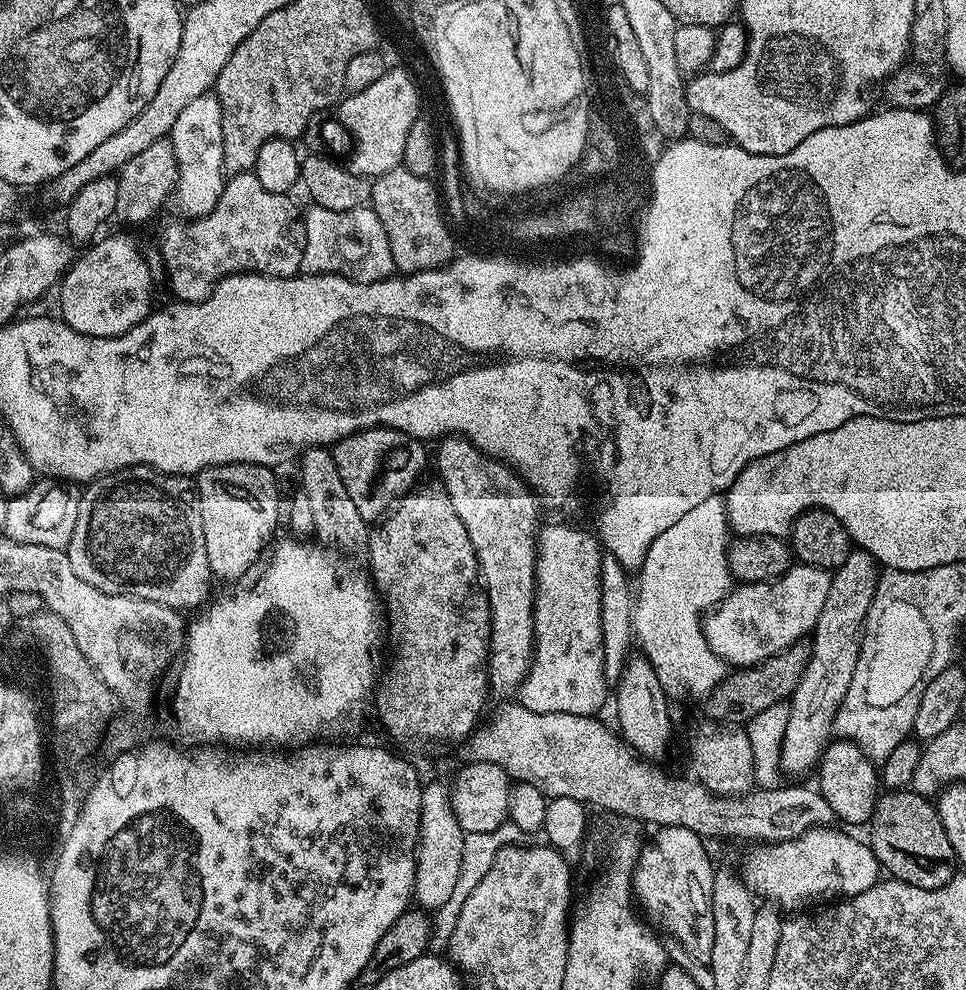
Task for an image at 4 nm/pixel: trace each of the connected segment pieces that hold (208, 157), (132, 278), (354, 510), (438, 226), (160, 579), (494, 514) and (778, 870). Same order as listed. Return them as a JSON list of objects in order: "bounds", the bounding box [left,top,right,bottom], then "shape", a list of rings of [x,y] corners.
[{"bounds":[170,92,226,218],"shape":[[[212,92],[202,94],[202,98],[194,98],[182,114],[178,114],[178,122],[174,122],[170,139],[174,146],[174,154],[178,158],[178,178],[174,204],[181,217],[195,218],[210,214],[218,202],[226,183],[224,159],[222,158],[222,106]]]},{"bounds":[58,236,154,336],"shape":[[[106,236],[97,239],[84,250],[89,252],[84,252],[81,256],[79,253],[73,259],[72,267],[64,273],[58,285],[59,315],[64,323],[78,330],[78,334],[121,336],[145,320],[153,307],[154,279],[143,251],[139,247],[136,249],[135,242],[128,236]]]},{"bounds":[298,446,370,553],"shape":[[[324,446],[305,448],[298,457],[299,464],[298,488],[310,496],[312,513],[314,513],[315,535],[321,536],[319,539],[324,542],[336,540],[335,547],[341,553],[363,553],[368,547],[370,524],[369,521],[362,518],[362,514],[358,514],[358,506],[354,506],[354,498],[350,498],[350,494],[346,491],[331,451]]]},{"bounds":[370,166,458,272],"shape":[[[403,166],[390,170],[372,180],[370,206],[386,226],[390,238],[390,254],[394,254],[396,272],[425,272],[451,264],[458,249],[452,241],[452,232],[444,221],[440,200],[436,197],[433,181],[426,176],[410,174]]]},{"bounds":[66,466,214,610],"shape":[[[132,466],[120,472],[110,472],[91,481],[81,491],[74,538],[70,538],[66,549],[70,566],[82,582],[90,582],[90,586],[106,594],[146,598],[177,610],[199,609],[207,605],[213,595],[214,577],[206,558],[206,538],[202,534],[202,514],[195,483],[179,474],[157,474],[144,470],[141,476],[136,476],[136,472],[137,469]]]},{"bounds":[434,434,542,698],"shape":[[[449,434],[439,441],[440,449],[434,452],[434,468],[440,471],[438,476],[439,483],[444,485],[446,494],[450,494],[450,502],[454,502],[454,510],[458,513],[458,518],[462,518],[462,526],[466,526],[466,532],[470,534],[470,542],[474,542],[474,552],[480,563],[480,578],[484,585],[484,590],[488,594],[488,605],[490,606],[490,614],[492,615],[492,633],[490,634],[490,650],[488,651],[488,686],[493,697],[504,696],[500,698],[508,698],[508,696],[517,691],[521,687],[523,681],[527,678],[528,672],[532,668],[533,652],[535,650],[535,622],[532,616],[535,606],[536,594],[536,538],[542,527],[542,519],[540,520],[541,501],[535,492],[528,487],[526,481],[520,477],[520,473],[516,471],[513,465],[497,460],[495,456],[489,456],[487,452],[481,448],[475,448],[468,440],[459,434]]]},{"bounds":[744,827,882,910],"shape":[[[839,827],[811,828],[793,840],[756,846],[744,860],[744,885],[757,897],[781,909],[808,910],[825,902],[851,898],[870,890],[881,879],[882,869],[863,839],[847,836]]]}]

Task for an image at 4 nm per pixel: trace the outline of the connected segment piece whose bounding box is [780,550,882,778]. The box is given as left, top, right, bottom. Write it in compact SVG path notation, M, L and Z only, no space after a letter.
M863 550L849 551L846 562L832 572L830 594L826 596L826 606L822 606L822 614L818 614L818 622L810 636L812 653L806 662L806 670L802 674L802 682L790 697L786 734L782 738L780 747L781 773L800 778L803 772L808 772L817 767L820 755L828 747L834 736L836 716L840 712L842 702L846 698L846 690L850 690L850 678L854 678L854 666L858 666L860 643L864 637L864 623L868 620L870 606L876 597L876 587L880 581L881 565L876 563L873 556Z

